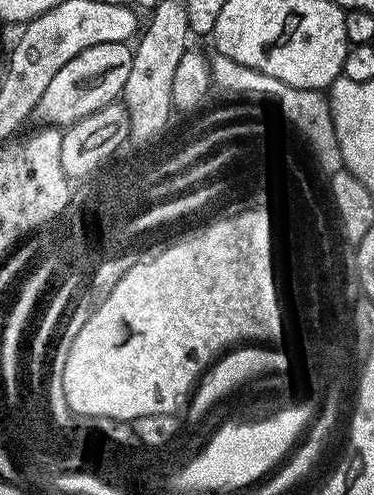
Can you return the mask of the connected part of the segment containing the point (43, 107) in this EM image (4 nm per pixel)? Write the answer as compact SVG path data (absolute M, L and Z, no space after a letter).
M96 43L96 47L80 51L76 59L64 63L64 67L52 75L52 83L48 83L48 91L44 91L36 110L36 117L42 120L39 122L50 127L67 127L100 111L105 105L117 102L133 58L134 50L127 43Z

